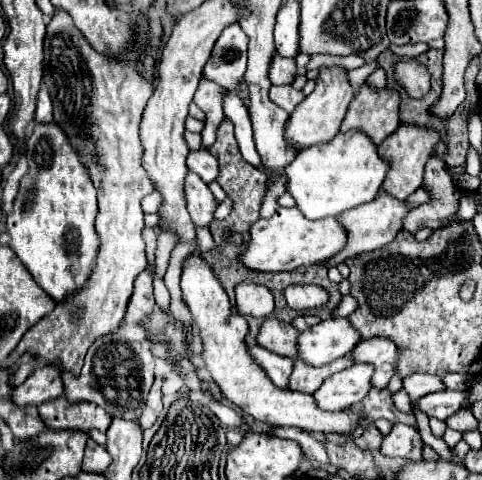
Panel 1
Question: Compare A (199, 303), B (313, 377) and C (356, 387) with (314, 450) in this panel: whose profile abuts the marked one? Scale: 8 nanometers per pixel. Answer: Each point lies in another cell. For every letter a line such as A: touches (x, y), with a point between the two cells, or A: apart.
A: touches (295, 427)
B: apart
C: apart

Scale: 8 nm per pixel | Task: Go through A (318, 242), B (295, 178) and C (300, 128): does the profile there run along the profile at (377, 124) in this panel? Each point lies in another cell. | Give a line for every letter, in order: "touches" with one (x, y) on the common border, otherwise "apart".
A: apart
B: touches (362, 131)
C: touches (346, 112)

